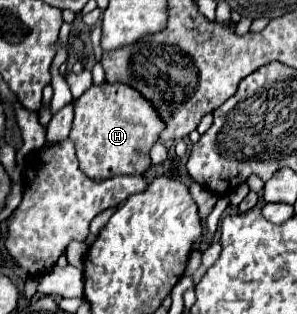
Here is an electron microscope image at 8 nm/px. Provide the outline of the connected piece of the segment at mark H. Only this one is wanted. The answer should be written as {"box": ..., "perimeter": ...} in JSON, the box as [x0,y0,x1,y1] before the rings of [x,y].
{"box":[70,83,164,181],"perimeter":[[[120,83],[92,85],[74,101],[74,123],[70,141],[76,147],[80,169],[96,181],[112,175],[142,175],[150,165],[150,149],[164,131],[160,115],[136,89]]]}

